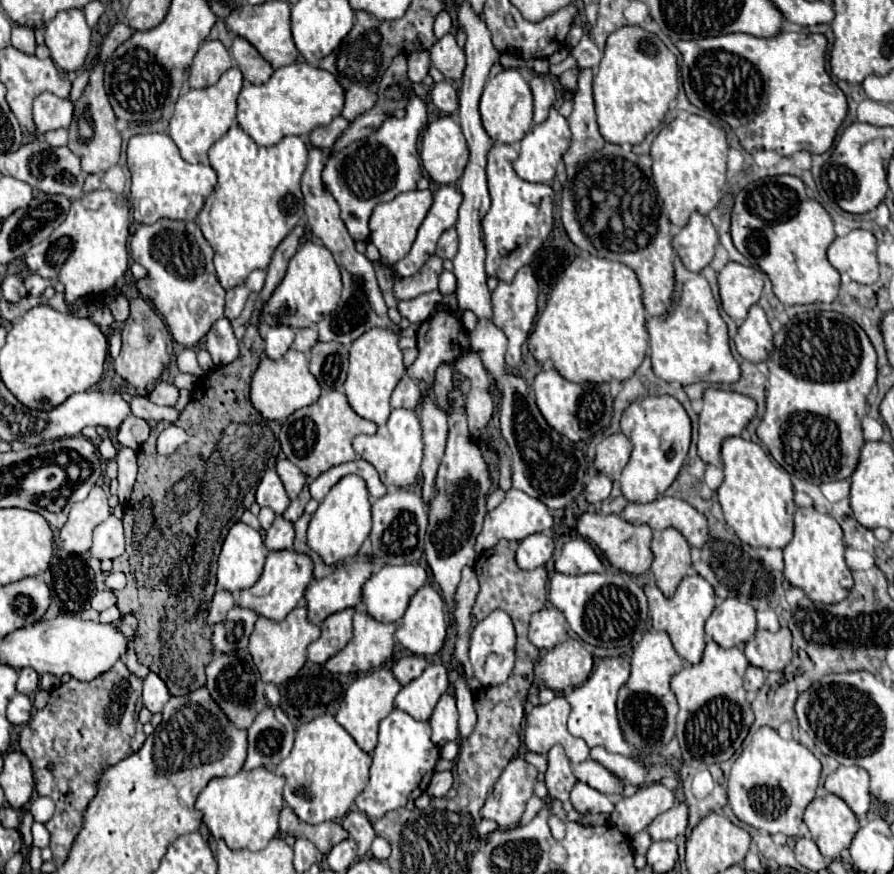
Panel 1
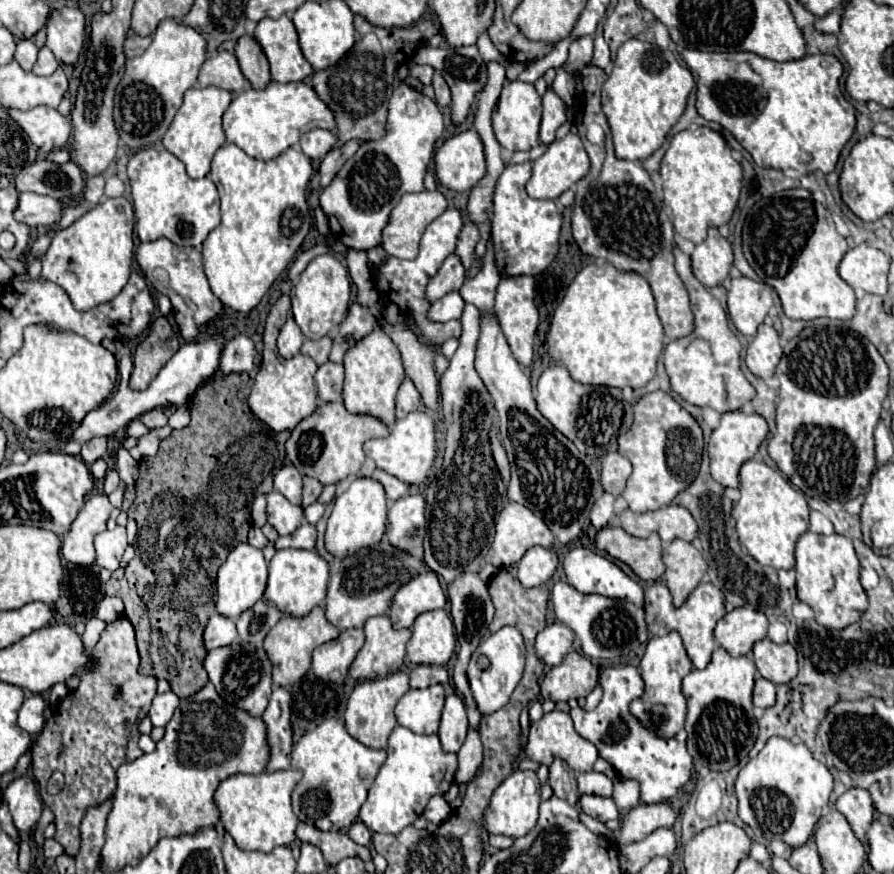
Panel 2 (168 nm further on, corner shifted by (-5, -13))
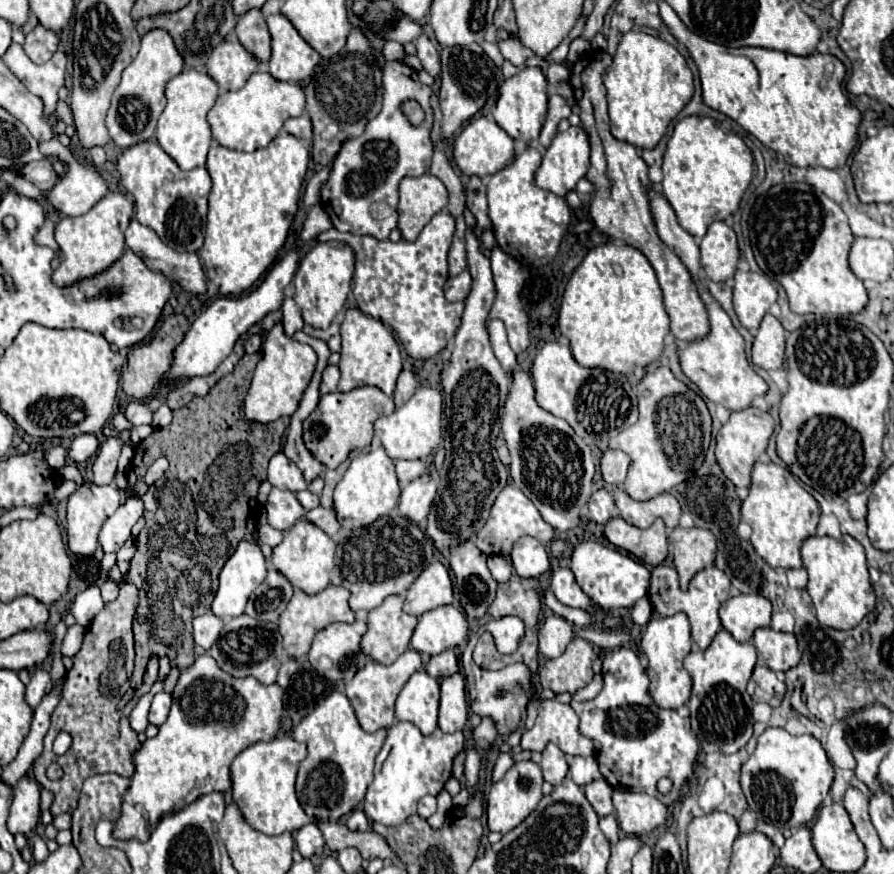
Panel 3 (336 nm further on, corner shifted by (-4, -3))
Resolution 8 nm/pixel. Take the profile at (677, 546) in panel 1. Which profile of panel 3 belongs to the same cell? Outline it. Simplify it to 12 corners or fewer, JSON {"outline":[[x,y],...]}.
{"outline":[[707,528],[669,534],[681,588],[713,564],[717,540]]}

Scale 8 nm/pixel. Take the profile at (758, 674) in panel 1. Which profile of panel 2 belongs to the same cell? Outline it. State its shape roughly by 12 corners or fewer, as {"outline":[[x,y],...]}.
{"outline":[[756,674],[754,706],[776,702],[776,686]]}

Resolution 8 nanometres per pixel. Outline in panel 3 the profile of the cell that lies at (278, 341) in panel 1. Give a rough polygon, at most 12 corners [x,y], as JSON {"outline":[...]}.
{"outline":[[285,298],[283,328],[293,336],[303,328],[303,318],[293,298]]}

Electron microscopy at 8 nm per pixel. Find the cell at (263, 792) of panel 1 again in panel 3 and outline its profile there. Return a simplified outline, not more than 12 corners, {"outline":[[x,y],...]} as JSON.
{"outline":[[255,742],[231,766],[233,800],[263,834],[309,824],[295,776],[307,746]]}

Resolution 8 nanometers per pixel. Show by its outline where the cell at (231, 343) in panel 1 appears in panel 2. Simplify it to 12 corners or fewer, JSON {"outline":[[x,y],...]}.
{"outline":[[236,334],[220,356],[222,374],[252,370],[254,342]]}

